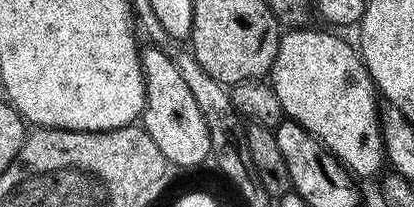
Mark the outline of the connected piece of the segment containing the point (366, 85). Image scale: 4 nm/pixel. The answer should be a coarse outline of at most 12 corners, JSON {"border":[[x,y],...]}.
{"border":[[292,27],[270,74],[285,114],[353,178],[386,165],[354,48]]}

